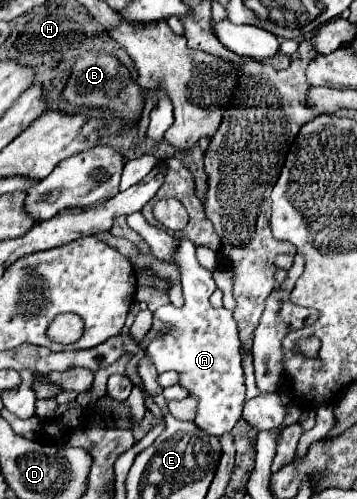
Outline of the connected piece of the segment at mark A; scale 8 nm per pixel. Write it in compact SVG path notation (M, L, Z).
M188 239L178 241L180 245L174 255L174 263L182 273L182 291L186 303L180 309L165 305L154 312L156 319L164 323L164 331L160 331L158 337L150 341L148 357L154 361L158 373L178 373L178 385L182 385L198 399L198 413L194 419L196 427L214 437L220 437L222 433L230 431L242 417L246 387L244 371L240 365L240 337L232 311L226 307L214 309L210 305L210 295L216 291L212 271L200 267L194 255L194 245Z

